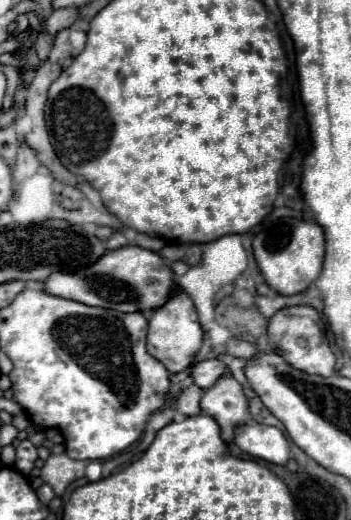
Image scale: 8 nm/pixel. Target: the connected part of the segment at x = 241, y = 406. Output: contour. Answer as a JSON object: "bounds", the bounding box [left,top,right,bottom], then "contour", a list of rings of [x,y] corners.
{"bounds":[201,375,249,443],"contour":[[[233,375],[219,377],[219,381],[205,391],[201,409],[219,423],[221,435],[227,443],[233,441],[233,429],[249,419],[247,397]]]}

